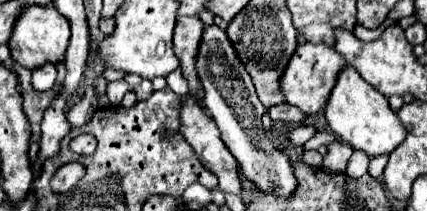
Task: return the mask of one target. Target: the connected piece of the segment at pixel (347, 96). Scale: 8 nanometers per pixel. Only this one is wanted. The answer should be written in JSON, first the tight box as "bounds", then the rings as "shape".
{"bounds":[325,66,407,158],"shape":[[[353,66],[345,68],[339,74],[339,80],[325,106],[325,116],[327,116],[329,128],[343,142],[347,142],[353,150],[365,152],[369,158],[391,154],[407,136],[399,116],[389,108],[387,98],[381,92],[377,92],[371,84],[367,84]]]}

